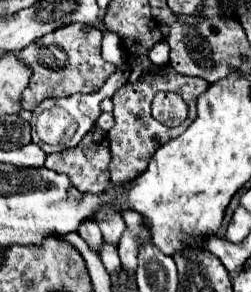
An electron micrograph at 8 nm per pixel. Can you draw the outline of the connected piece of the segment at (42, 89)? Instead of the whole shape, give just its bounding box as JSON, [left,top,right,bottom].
[18,22,116,110]

